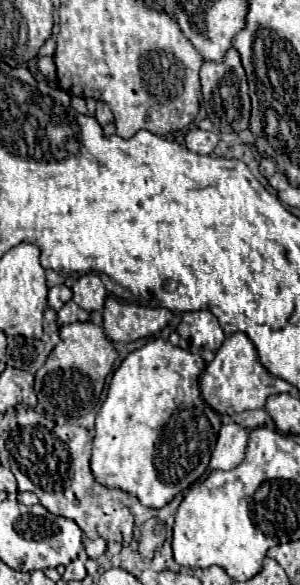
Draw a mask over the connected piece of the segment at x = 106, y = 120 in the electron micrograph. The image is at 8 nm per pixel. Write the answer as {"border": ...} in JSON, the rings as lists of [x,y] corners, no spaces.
{"border":[[[98,102],[98,106],[96,106],[96,120],[104,126],[104,124],[110,124],[112,120],[114,120],[114,116],[112,116],[112,112],[110,112],[110,108],[104,104],[104,102]]]}

